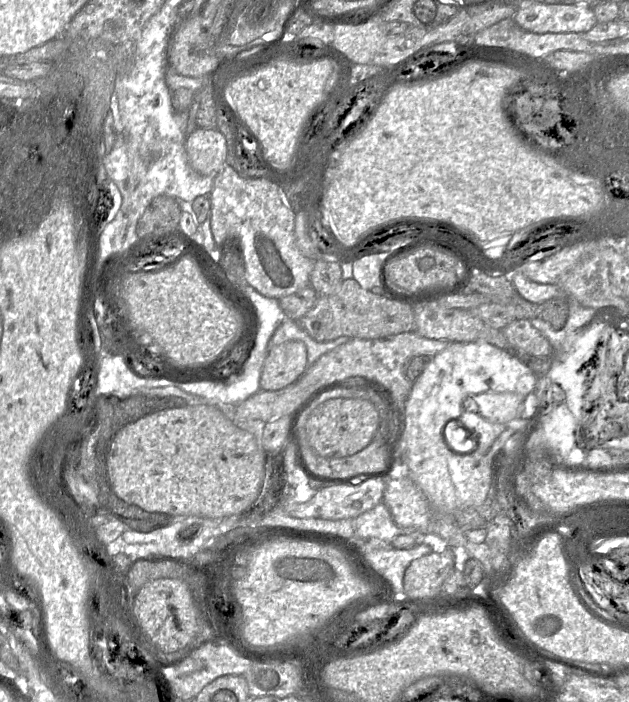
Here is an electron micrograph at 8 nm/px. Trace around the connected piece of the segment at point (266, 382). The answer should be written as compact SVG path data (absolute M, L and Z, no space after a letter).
M287 341L267 353L260 376L260 389L280 390L296 382L307 369L307 349L301 341Z

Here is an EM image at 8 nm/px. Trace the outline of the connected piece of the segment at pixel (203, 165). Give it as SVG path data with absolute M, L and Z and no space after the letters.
M196 128L187 135L185 148L191 167L202 175L215 177L226 164L227 141L218 129Z

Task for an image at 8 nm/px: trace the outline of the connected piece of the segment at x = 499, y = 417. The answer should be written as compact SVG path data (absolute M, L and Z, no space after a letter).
M487 391L467 397L463 402L463 409L480 414L493 423L507 423L518 417L518 407L525 400L525 396L512 392Z

